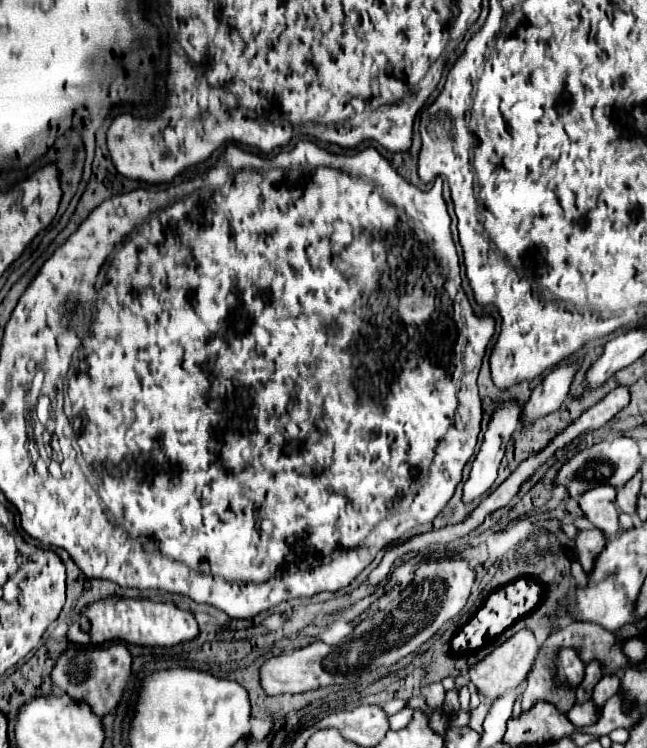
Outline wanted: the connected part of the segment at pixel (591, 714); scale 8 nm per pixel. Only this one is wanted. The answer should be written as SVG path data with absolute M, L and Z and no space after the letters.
M592 699L586 703L576 703L568 711L568 719L572 723L594 723L594 721L598 721L598 707L594 705Z

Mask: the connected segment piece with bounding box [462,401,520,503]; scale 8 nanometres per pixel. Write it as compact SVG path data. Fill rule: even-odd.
M512 401L498 407L496 413L492 415L488 431L484 433L484 443L476 453L470 477L464 483L464 491L462 491L464 503L470 503L482 493L486 493L496 481L498 465L504 457L506 443L512 437L512 433L518 429L518 413L520 413L520 405Z

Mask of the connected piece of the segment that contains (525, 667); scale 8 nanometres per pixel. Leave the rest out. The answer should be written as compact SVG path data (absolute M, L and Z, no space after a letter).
M522 629L514 637L510 637L506 643L502 643L500 647L496 647L492 653L488 653L482 661L474 663L470 667L470 671L468 671L470 673L470 679L476 685L476 689L480 691L480 695L490 697L490 699L500 697L504 691L518 687L526 679L528 671L534 665L536 653L538 653L538 643L536 643L532 631Z

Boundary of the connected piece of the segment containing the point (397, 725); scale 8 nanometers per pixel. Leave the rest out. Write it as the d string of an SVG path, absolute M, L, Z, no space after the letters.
M402 709L396 715L392 715L390 717L390 731L398 731L398 729L406 727L408 721L412 719L412 715L414 715L414 709Z

